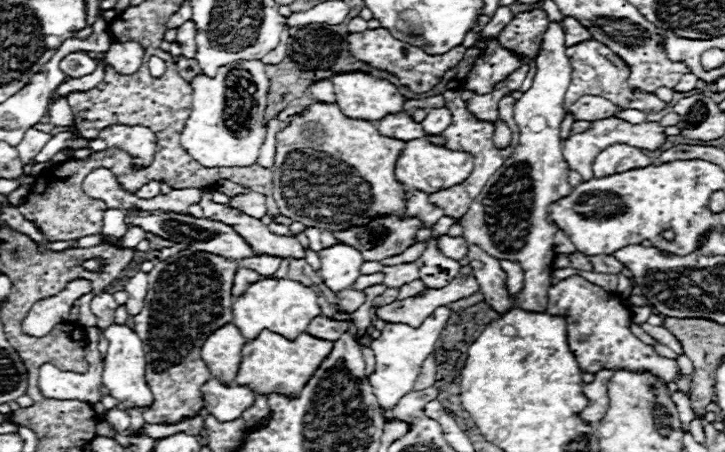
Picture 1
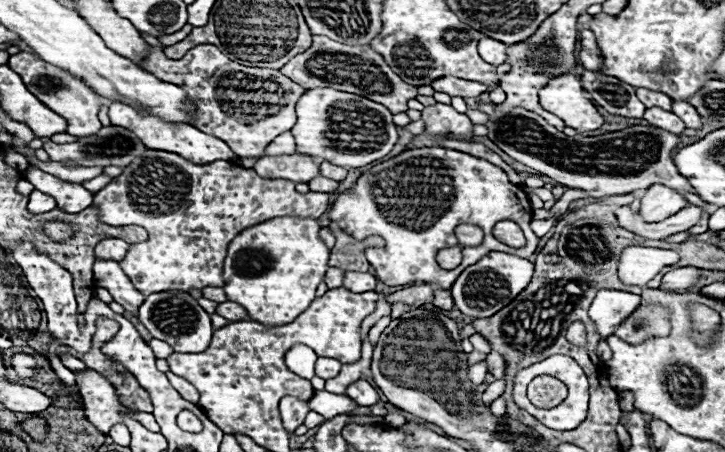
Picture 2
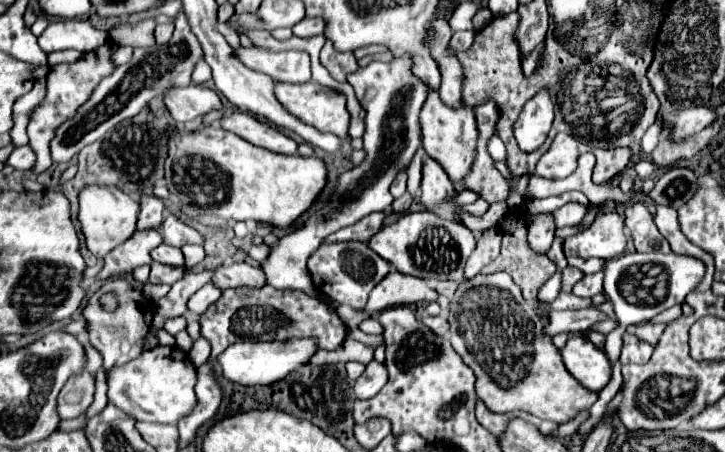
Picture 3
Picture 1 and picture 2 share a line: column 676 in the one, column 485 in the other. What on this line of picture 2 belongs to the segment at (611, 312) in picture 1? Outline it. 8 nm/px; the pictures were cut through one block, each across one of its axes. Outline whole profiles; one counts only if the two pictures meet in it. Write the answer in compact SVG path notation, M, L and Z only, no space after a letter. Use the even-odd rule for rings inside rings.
M478 362L476 366L472 366L472 368L470 368L468 378L470 378L470 382L472 382L472 384L482 384L482 382L484 382L484 378L486 378L486 374L488 374L486 364L484 364L484 362Z

